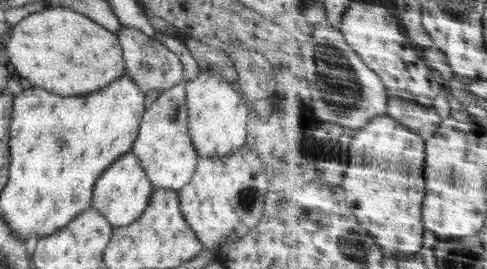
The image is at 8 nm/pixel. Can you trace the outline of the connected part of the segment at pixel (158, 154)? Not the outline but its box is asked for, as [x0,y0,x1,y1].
[131,83,199,192]

